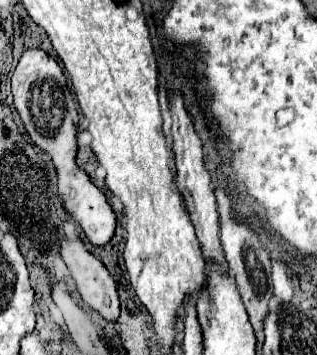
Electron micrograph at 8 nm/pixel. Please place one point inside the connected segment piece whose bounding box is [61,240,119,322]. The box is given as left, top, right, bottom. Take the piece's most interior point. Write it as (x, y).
(95, 285)

